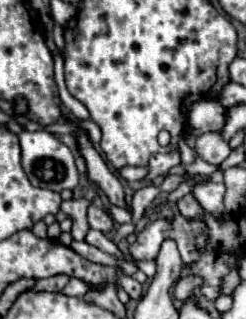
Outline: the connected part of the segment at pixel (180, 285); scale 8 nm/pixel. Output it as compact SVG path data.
M198 276L181 277L173 288L174 296L179 300L185 300L193 292L196 286L200 286L203 279Z

